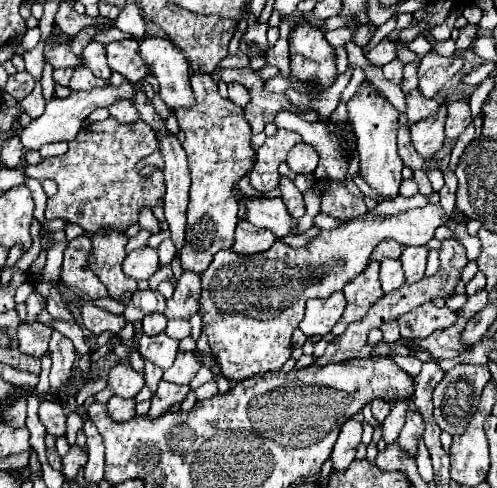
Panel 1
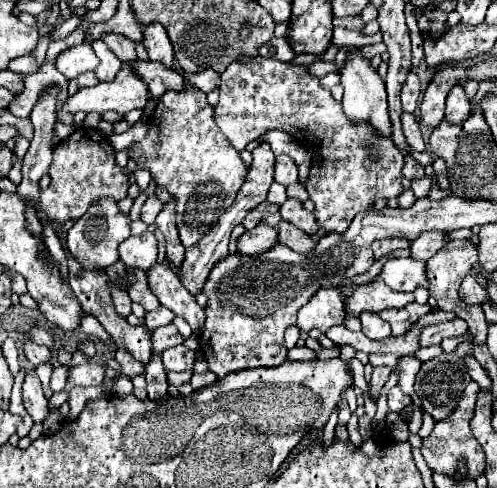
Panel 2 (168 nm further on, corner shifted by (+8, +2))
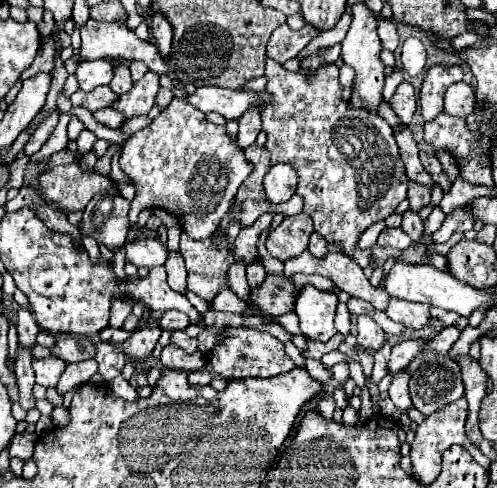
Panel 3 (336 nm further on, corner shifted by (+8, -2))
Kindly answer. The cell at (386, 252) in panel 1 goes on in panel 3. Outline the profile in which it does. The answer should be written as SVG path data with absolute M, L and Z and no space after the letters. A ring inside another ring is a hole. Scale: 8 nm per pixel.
M386 228L378 236L378 246L392 246L398 250L404 250L412 244L412 240L402 232L402 228Z

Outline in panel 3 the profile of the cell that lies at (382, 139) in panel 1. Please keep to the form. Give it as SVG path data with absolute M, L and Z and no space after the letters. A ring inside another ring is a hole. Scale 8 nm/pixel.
M358 2L350 8L350 16L352 16L352 24L346 32L346 38L342 40L342 60L346 64L350 64L356 72L356 78L354 78L354 96L350 100L350 104L354 108L368 108L368 110L378 110L378 104L382 102L382 86L384 86L384 64L380 60L380 50L382 50L382 44L380 44L380 38L378 38L378 32L376 32L376 14L364 4L364 2Z

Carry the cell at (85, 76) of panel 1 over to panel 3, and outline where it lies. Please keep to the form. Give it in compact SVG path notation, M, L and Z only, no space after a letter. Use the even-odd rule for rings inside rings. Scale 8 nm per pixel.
M106 86L106 88L96 88L92 92L74 92L70 96L72 104L76 106L82 106L90 112L98 112L98 110L104 110L104 108L110 108L112 104L116 104L116 94L112 94L112 90Z

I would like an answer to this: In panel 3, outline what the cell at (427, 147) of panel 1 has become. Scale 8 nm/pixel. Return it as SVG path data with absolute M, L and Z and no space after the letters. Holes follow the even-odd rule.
M436 64L426 70L422 90L420 90L420 112L424 120L436 118L444 110L442 108L444 92L448 90L448 86L460 80L462 80L462 68L458 64L454 66Z

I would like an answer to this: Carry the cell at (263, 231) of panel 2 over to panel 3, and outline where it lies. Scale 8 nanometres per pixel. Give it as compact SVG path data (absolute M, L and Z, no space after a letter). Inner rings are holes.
M300 212L284 218L284 222L268 236L266 248L274 258L286 262L308 250L310 234L312 234L312 218Z

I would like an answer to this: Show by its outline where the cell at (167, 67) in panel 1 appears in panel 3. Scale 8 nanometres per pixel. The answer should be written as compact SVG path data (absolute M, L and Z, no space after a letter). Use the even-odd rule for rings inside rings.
M156 12L156 14L152 14L150 32L152 32L152 36L154 36L154 42L156 42L158 50L160 50L160 54L166 58L166 56L170 54L172 36L174 36L174 32L172 32L172 24L170 24L160 12Z

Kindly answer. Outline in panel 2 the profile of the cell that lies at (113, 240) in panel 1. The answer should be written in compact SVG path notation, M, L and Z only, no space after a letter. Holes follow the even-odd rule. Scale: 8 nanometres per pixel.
M100 200L68 230L68 252L86 270L106 270L118 262L118 246L130 236L130 218L122 214L114 200Z

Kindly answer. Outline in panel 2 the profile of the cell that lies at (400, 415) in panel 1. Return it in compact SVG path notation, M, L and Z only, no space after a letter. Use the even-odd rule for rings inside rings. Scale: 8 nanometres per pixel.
M398 386L390 388L390 392L388 392L388 408L390 408L390 412L402 412L410 404L412 404L410 396L406 396Z

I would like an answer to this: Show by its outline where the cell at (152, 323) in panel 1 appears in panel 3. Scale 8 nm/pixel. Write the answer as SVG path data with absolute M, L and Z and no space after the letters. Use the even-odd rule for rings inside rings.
M166 310L160 318L162 330L184 330L190 324L190 318L178 310Z

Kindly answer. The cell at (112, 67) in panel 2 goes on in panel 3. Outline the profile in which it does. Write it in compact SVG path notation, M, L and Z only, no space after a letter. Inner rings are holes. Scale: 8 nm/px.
M124 64L116 66L116 68L114 68L114 80L112 80L110 90L116 92L116 94L126 94L132 86L134 86L134 84L132 84L132 78L130 78L130 70L128 70Z

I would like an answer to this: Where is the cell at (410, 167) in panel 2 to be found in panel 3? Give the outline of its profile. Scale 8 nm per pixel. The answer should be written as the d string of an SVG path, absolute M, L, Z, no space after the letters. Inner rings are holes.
M408 184L408 200L410 200L410 210L418 212L430 204L430 192L428 188L420 188L420 184Z

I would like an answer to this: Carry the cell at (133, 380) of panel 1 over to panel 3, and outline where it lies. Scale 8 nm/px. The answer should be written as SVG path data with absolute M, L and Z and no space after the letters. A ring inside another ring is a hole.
M150 318L140 330L136 330L136 332L130 334L130 338L122 344L122 348L124 348L124 352L126 352L126 356L130 360L140 362L140 360L148 358L148 354L152 354L154 346L158 344L160 334L162 334L160 322Z

